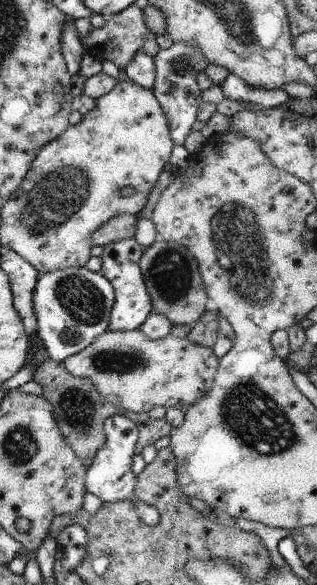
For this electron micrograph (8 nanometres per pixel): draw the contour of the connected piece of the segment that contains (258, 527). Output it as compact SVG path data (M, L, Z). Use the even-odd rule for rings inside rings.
M232 518L232 521L237 527L247 532L254 532L265 544L267 551L269 551L269 559L271 559L272 565L287 567L288 564L278 551L278 542L284 537L292 534L291 529L287 528L271 528L262 522L256 520L247 520L246 518Z

